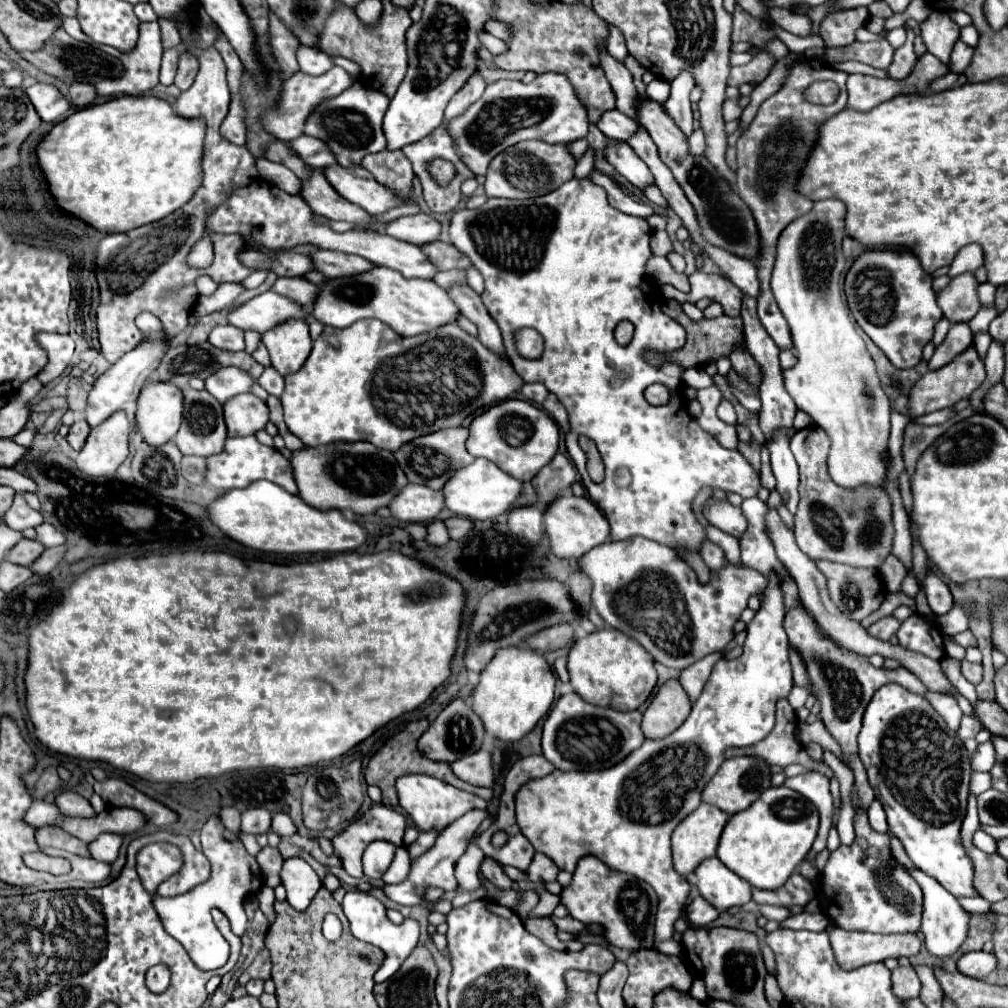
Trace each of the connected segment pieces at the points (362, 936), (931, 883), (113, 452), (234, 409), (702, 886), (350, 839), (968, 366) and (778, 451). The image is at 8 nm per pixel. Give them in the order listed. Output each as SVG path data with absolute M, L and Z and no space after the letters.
M349 891L345 895L345 899L343 899L341 905L343 905L345 917L349 919L349 931L351 931L351 935L355 939L359 939L359 941L377 945L385 953L385 959L383 959L379 971L375 973L375 981L377 983L387 981L401 967L401 963L409 957L409 953L415 949L417 939L419 939L419 923L413 921L413 919L405 919L401 925L391 923L387 919L387 913L385 913L383 903L379 899L375 899L373 895L361 893L361 891Z
M903 865L903 869L907 869L907 873L911 873L911 877L915 877L915 881L919 883L919 887L923 889L923 921L921 921L921 931L925 935L925 945L927 949L937 955L937 957L945 957L955 953L961 943L967 937L967 927L969 927L969 913L957 903L957 899L933 877L925 875L923 871L915 869L915 867L907 867Z
M125 411L113 413L101 425L93 427L85 447L79 451L77 467L93 477L107 477L117 471L117 467L127 457L127 437L131 425Z
M243 393L229 399L225 405L225 423L229 437L239 435L255 435L257 431L265 429L269 423L269 409L267 403L255 397L253 393Z
M717 857L701 861L695 877L699 893L719 911L751 901L751 885L727 869Z
M373 805L365 811L365 815L361 815L357 821L353 821L351 825L347 825L339 835L333 837L333 849L335 849L335 855L341 859L343 863L343 869L351 875L351 877L363 877L363 869L361 869L361 855L365 851L365 847L371 843L371 841L377 841L377 839L385 839L385 841L391 841L393 845L403 845L403 833L405 833L405 827L407 827L407 819L403 813L391 809L391 807L385 807L385 805Z
M969 347L965 353L955 357L949 365L937 369L937 371L927 371L909 391L909 417L915 419L919 415L939 411L945 407L951 407L953 403L967 399L985 379L985 365L979 359L975 347Z
M777 433L775 441L767 443L769 453L771 453L771 465L773 465L773 475L777 479L777 491L783 497L785 507L795 515L797 501L799 501L799 473L797 473L797 461L789 449L789 441L783 433Z

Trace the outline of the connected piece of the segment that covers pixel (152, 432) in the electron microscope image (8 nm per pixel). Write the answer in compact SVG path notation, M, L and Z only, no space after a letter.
M149 381L137 401L137 431L151 447L161 447L179 431L183 395L173 383Z

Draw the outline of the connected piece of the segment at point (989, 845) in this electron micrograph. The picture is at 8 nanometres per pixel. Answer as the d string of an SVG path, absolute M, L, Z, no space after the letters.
M975 831L975 837L973 837L973 843L981 849L981 851L985 851L985 853L993 853L995 851L995 847L997 847L997 841L991 837L991 835L987 835L985 831Z

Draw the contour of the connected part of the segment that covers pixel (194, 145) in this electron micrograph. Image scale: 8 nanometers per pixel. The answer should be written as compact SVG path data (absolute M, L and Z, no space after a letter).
M117 97L75 111L57 123L35 147L37 165L57 207L99 233L123 233L159 221L185 205L201 185L205 121L177 117L173 107L155 97Z

